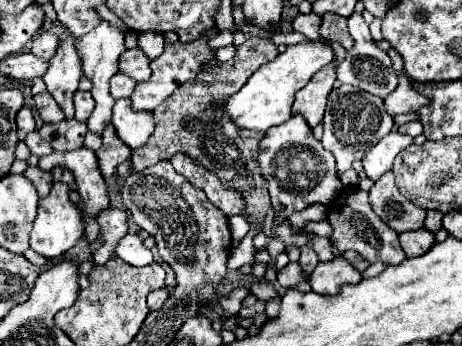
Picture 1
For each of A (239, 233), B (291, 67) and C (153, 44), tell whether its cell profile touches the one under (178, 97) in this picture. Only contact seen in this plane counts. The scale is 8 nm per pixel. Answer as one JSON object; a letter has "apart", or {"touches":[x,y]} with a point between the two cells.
{"A":{"touches":[247,221]},"B":{"touches":[240,89]},"C":"apart"}

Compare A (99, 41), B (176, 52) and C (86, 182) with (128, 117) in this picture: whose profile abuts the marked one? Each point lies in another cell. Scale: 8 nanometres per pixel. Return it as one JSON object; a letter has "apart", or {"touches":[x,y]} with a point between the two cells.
{"A":{"touches":[112,112]},"B":{"touches":[138,110]},"C":"apart"}

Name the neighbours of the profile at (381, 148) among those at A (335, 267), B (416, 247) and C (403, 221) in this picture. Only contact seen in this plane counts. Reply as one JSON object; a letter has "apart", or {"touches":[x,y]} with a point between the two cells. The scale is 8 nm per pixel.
{"A":"apart","B":"apart","C":{"touches":[382,175]}}

